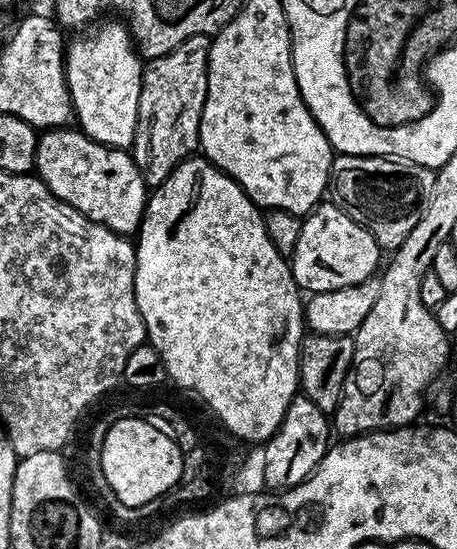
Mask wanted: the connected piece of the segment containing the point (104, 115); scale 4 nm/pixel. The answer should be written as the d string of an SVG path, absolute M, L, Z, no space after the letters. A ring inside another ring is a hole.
M120 20L112 21L116 22L101 21L93 34L67 43L64 78L68 81L72 113L79 129L87 138L93 138L104 146L128 150L136 131L144 66L127 25Z

